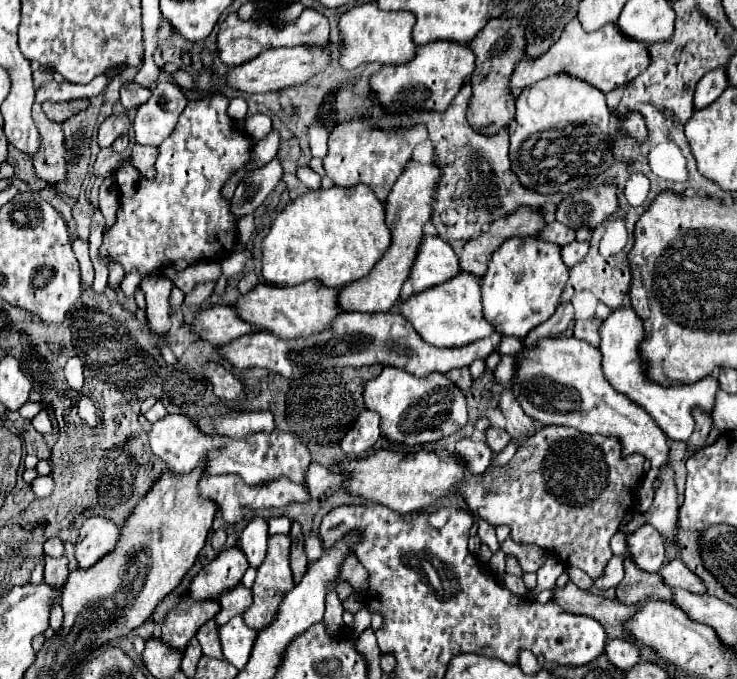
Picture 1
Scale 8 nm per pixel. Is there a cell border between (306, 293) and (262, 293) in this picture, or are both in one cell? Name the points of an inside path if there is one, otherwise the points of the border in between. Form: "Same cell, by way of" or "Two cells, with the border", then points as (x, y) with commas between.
Same cell, by way of (284, 294)

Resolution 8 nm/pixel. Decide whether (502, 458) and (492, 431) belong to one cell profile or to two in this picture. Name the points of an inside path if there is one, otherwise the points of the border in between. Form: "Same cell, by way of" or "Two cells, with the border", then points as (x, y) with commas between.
Two cells, with the border (495, 454), (500, 453), (512, 439)

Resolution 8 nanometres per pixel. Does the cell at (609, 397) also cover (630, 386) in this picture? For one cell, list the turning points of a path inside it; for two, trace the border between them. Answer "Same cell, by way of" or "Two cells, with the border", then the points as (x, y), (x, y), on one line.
Two cells, with the border (601, 357), (603, 374), (611, 383), (611, 386), (617, 392), (622, 392), (632, 401), (635, 401), (635, 404), (644, 408), (653, 419)

